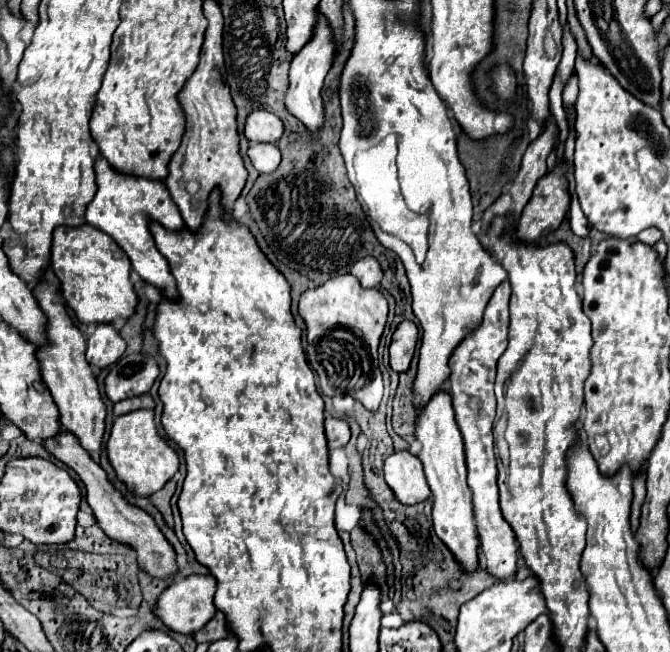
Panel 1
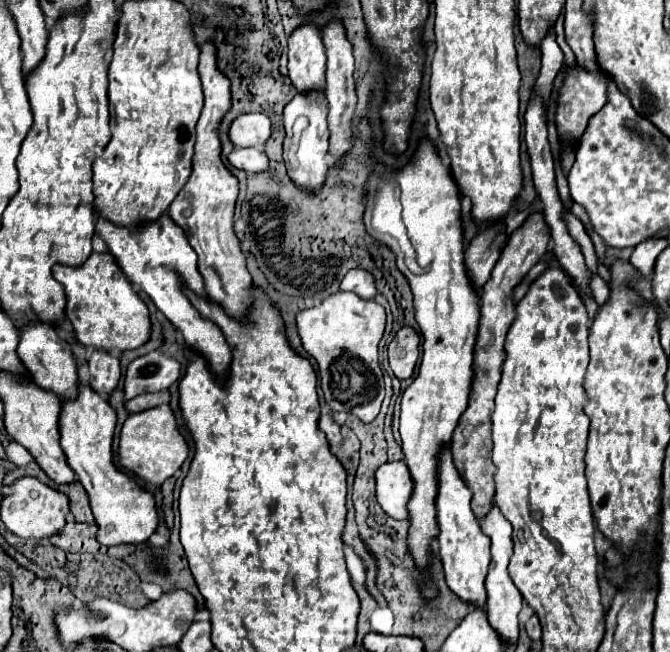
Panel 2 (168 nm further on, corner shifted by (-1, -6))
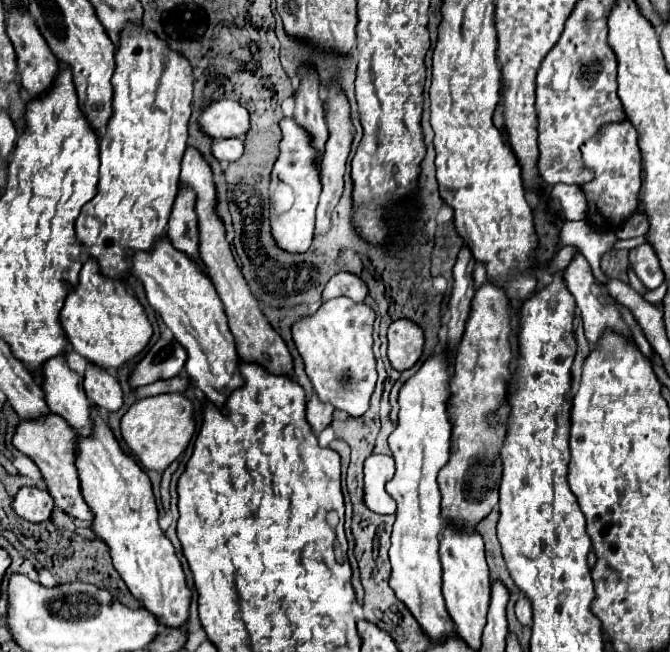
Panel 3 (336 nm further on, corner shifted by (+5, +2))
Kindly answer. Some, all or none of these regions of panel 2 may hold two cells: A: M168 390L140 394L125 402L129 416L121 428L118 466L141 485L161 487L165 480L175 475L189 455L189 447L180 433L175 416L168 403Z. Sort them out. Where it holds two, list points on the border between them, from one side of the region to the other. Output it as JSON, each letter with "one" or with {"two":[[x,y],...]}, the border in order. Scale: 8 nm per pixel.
{"A":{"two":[[167,404],[163,403],[129,414]]}}

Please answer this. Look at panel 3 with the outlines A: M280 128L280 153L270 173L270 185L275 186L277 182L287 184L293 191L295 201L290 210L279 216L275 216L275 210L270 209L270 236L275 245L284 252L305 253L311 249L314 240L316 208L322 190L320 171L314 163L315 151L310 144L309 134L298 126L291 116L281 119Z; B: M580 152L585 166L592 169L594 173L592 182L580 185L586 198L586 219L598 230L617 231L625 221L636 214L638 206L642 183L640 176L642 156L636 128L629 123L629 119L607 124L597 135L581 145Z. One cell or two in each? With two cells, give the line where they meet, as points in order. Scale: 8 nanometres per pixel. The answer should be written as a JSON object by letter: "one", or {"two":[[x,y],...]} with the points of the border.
{"A":"one","B":"one"}

